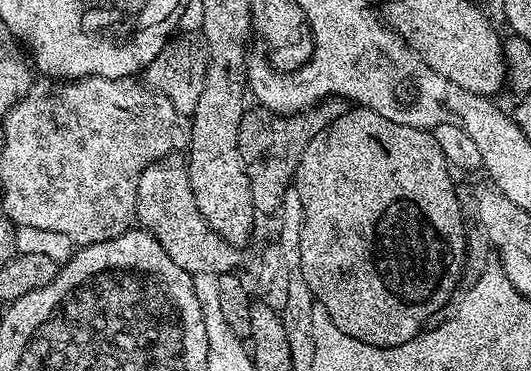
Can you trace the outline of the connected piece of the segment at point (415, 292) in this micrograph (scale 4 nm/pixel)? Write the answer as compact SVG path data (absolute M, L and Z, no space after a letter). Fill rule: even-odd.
M363 107L349 108L324 129L316 130L310 143L306 143L306 151L302 151L302 159L298 163L294 178L294 187L302 199L304 212L304 223L300 227L298 238L300 273L304 276L309 291L316 296L315 300L326 307L332 321L346 335L358 339L364 345L377 345L379 349L406 345L410 339L414 339L422 332L433 320L431 317L448 300L453 300L452 292L464 273L464 252L468 249L468 241L464 238L464 213L460 210L460 197L456 194L452 176L454 173L446 155L442 155L442 147L438 147L429 130L394 123L394 119L386 119L386 115L378 115L378 111L370 111Z

